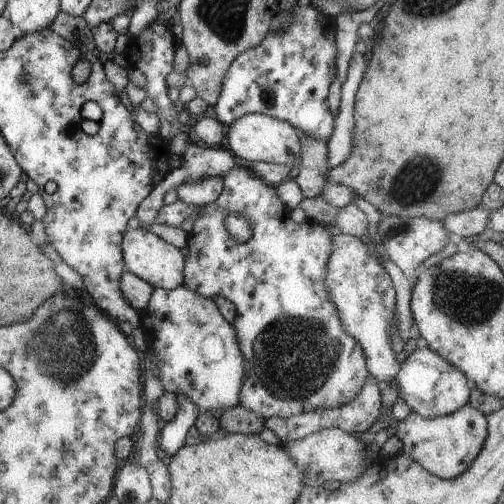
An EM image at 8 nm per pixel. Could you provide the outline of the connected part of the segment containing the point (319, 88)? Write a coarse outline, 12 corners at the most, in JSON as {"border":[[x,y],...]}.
{"border":[[312,4],[232,61],[214,105],[327,142],[335,18]]}

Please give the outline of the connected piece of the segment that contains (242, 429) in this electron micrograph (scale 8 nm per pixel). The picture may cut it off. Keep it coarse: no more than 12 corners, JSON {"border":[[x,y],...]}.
{"border":[[238,404],[225,409],[219,425],[226,435],[259,435],[265,419]]}

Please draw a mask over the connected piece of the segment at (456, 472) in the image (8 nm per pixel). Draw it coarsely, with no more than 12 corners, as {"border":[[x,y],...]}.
{"border":[[469,404],[398,423],[402,452],[441,479],[460,476],[488,436]]}

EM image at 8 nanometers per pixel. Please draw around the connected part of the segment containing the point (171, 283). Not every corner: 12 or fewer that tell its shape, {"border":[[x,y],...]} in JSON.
{"border":[[140,226],[124,233],[125,270],[154,288],[183,284],[180,249]]}

